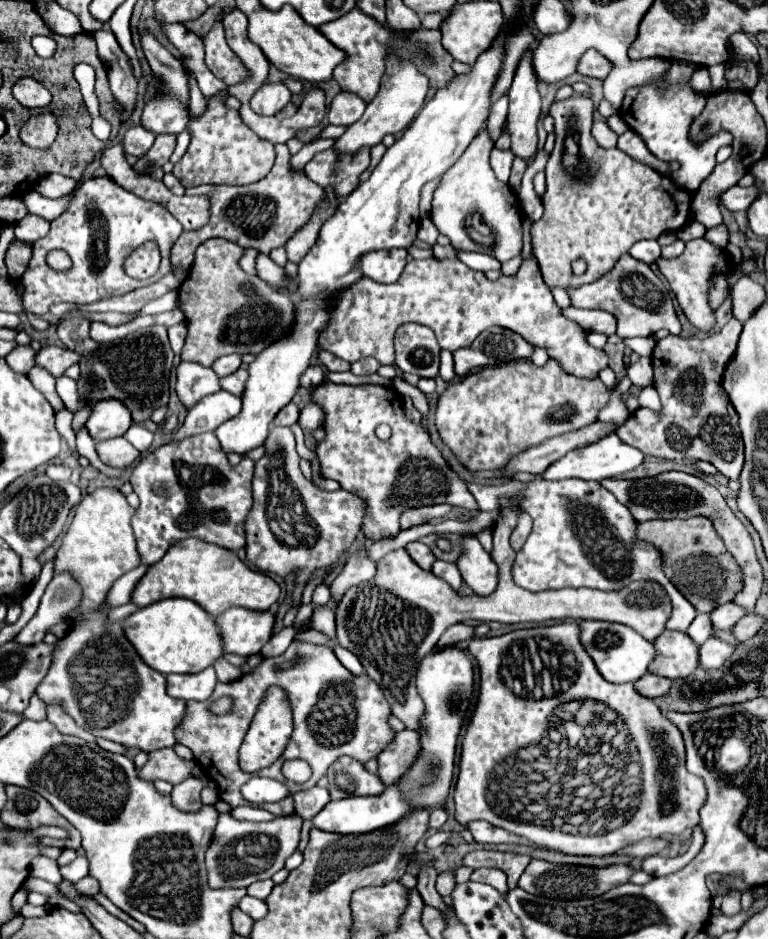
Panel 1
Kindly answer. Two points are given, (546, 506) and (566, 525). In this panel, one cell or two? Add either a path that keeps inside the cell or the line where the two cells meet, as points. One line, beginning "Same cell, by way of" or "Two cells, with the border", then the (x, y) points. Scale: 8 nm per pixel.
Same cell, by way of (558, 515)

